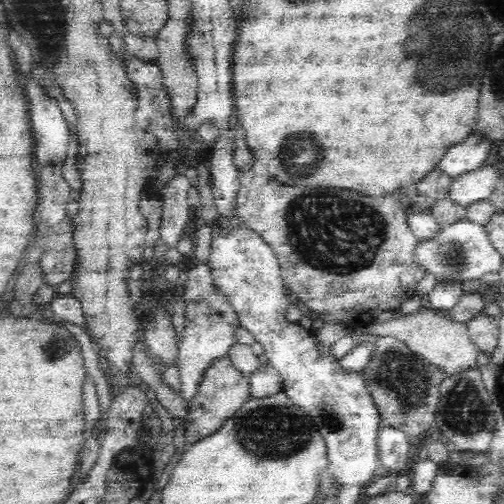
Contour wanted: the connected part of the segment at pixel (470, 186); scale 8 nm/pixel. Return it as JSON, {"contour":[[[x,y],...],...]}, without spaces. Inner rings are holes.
{"contour":[[[482,166],[453,179],[448,188],[448,199],[462,208],[484,200],[500,187],[498,171],[492,166]]]}

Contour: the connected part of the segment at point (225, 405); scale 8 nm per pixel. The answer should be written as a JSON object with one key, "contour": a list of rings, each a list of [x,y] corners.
{"contour":[[[229,353],[215,357],[202,370],[197,392],[186,401],[186,416],[181,419],[187,445],[205,439],[214,434],[238,409],[251,399],[250,380],[233,364]]]}

